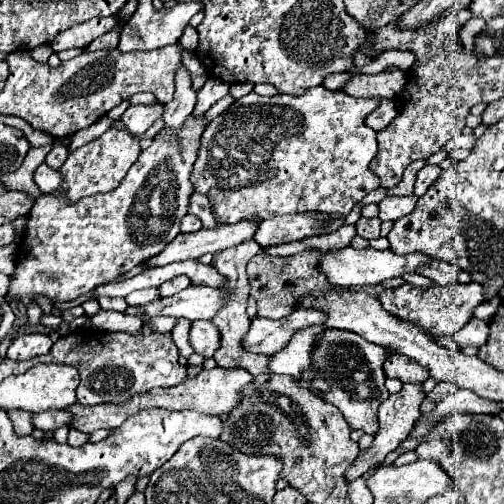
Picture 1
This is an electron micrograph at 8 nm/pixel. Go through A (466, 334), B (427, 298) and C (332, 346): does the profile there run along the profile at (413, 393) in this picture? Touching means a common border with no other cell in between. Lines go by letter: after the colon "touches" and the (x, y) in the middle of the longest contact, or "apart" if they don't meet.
A: apart
B: apart
C: touches (377, 415)

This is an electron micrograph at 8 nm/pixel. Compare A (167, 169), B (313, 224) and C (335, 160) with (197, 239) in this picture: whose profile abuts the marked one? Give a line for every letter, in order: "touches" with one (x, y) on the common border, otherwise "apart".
A: touches (163, 248)
B: touches (256, 229)
C: touches (236, 222)

